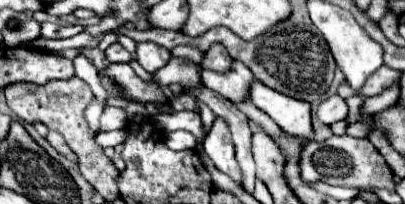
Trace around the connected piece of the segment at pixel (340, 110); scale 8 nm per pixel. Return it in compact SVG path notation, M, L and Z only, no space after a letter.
M333 95L325 101L321 101L317 107L317 117L323 125L333 125L335 121L343 121L347 117L345 99L341 99L339 95Z

